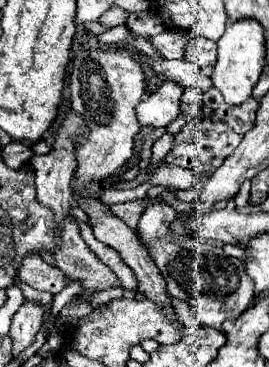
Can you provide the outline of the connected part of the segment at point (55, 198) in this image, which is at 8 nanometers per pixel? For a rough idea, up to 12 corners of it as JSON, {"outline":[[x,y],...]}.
{"outline":[[70,111],[48,155],[36,155],[36,197],[60,221],[70,213],[76,147],[88,133]]}

